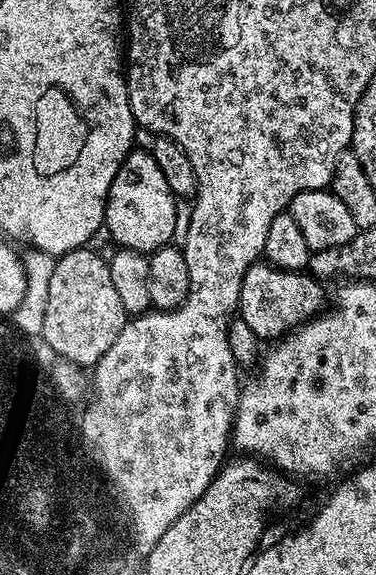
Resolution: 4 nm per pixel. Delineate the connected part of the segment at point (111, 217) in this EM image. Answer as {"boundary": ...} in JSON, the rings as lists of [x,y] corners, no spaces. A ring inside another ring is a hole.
{"boundary":[[[134,149],[123,161],[119,173],[115,173],[115,181],[111,181],[109,196],[105,199],[104,230],[109,230],[118,248],[155,252],[173,243],[177,202],[153,154]]]}

